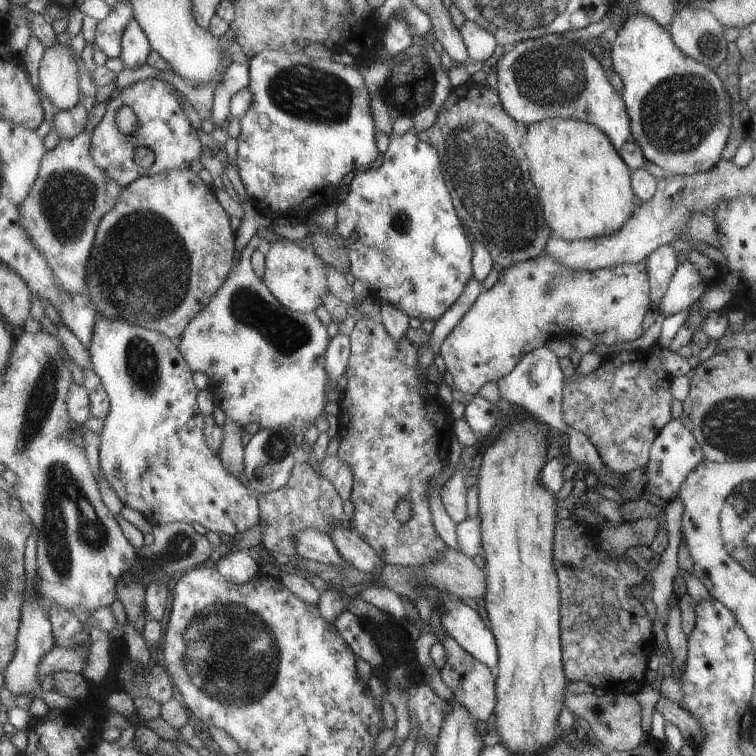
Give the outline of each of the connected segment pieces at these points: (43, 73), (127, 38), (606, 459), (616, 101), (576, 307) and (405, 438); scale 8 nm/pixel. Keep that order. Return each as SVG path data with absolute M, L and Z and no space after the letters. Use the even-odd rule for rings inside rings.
M53 44L40 62L40 90L54 108L71 110L78 104L77 64L69 48Z
M131 18L127 28L123 30L120 39L119 59L122 62L123 70L137 71L139 66L145 64L146 58L151 50L143 30L137 22Z
M657 343L645 350L612 354L589 374L564 378L561 413L567 428L585 435L609 471L617 474L642 469L649 461L651 442L669 422L669 376L655 358Z
M559 34L544 35L535 39L527 39L513 44L509 52L504 52L497 60L497 87L498 98L502 102L502 108L506 114L516 122L527 126L551 118L572 119L591 124L601 130L610 139L617 149L623 162L631 168L631 171L642 169L644 160L635 138L631 136L629 118L625 114L625 106L619 98L619 94L611 88L611 84L605 78L605 72L597 64L597 60L577 46L575 42L567 42L565 36Z
M547 254L517 262L501 271L491 288L483 289L443 340L438 354L447 366L444 378L457 391L474 396L486 382L506 377L525 354L542 347L549 338L567 338L573 332L581 334L593 345L611 346L617 342L634 341L643 334L641 324L650 301L645 261L593 272L569 270Z
M366 317L355 322L348 338L351 352L343 372L347 384L334 411L339 420L337 456L353 472L353 489L348 497L354 511L351 530L375 550L384 564L427 566L437 560L446 546L434 530L427 490L431 478L441 472L445 458L449 458L450 442L454 440L450 406L433 396L427 383L423 384L419 378L418 347L414 343L405 337L395 342L381 323ZM401 499L407 500L411 507L411 516L405 522L398 522L393 516L393 509Z

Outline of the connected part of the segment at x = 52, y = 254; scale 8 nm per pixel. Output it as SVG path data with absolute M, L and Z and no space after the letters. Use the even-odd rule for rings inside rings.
M106 101L96 102L89 110L86 117L85 129L71 140L59 140L59 144L53 148L46 158L43 158L39 177L31 188L26 202L19 206L19 222L26 227L27 234L38 248L38 251L47 258L51 271L54 274L54 282L59 290L65 294L81 294L86 290L86 265L90 259L91 246L94 243L94 233L98 229L99 222L107 210L118 201L121 188L115 182L110 182L98 167L94 166L93 155L90 151L90 141L94 129L102 121L106 110Z

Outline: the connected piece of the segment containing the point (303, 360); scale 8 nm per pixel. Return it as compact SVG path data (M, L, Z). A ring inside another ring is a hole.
M256 234L252 236L248 244L241 250L239 254L239 260L235 262L235 270L231 270L229 278L226 278L226 281L223 283L223 286L219 286L219 290L211 297L211 300L207 302L207 306L203 309L195 318L191 318L190 324L187 325L186 330L183 332L182 336L178 339L177 345L179 350L182 351L182 355L186 360L187 366L190 367L190 370L203 372L207 374L210 378L210 390L212 392L213 399L215 400L215 407L219 408L225 415L225 419L233 420L235 424L243 428L246 424L255 422L259 429L263 428L283 428L284 430L289 430L289 432L296 434L299 432L304 432L311 426L315 425L315 418L321 414L323 410L323 404L325 404L325 380L327 380L326 370L326 350L327 334L325 334L325 326L315 318L314 311L299 313L296 311L288 310L286 307L283 307L277 299L274 298L274 295L267 290L266 283L263 282L263 278L259 278L259 274L255 274L255 259L250 258L252 252L257 248L259 242L263 240Z

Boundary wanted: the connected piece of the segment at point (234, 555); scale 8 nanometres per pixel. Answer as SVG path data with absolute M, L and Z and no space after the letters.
M232 551L219 558L213 567L226 579L226 582L239 585L255 578L256 574L260 572L258 564L245 552Z

